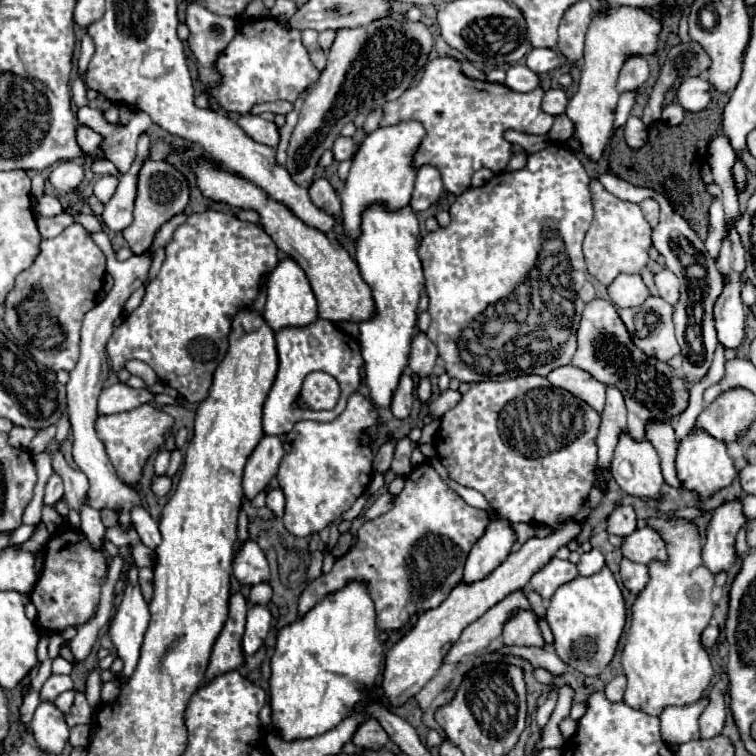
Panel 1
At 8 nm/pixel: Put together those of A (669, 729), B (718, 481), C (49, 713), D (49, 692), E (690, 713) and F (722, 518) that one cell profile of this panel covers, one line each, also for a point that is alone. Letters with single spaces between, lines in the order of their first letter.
A E
B
C
D
F

